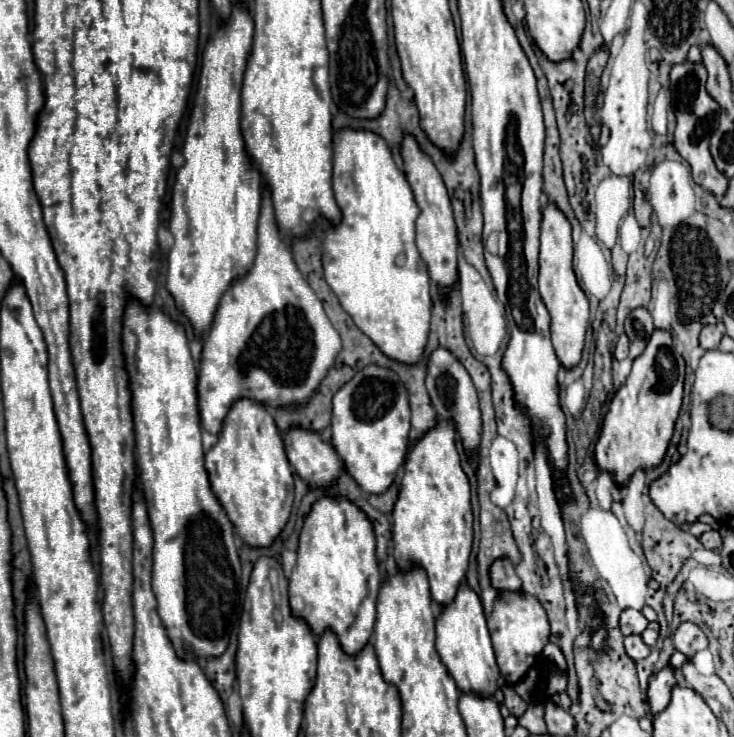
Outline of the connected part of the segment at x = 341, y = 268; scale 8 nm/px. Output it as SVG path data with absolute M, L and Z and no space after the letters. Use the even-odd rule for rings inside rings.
M350 128L334 136L334 192L342 210L342 222L338 226L330 226L326 220L322 220L322 230L326 232L326 240L322 244L326 282L356 326L368 334L368 338L372 338L372 342L376 342L376 346L388 354L388 358L396 362L420 362L428 342L432 310L428 268L414 244L414 222L420 210L404 174L394 164L392 152L384 138L372 132L356 132ZM400 254L404 254L404 260L396 262Z

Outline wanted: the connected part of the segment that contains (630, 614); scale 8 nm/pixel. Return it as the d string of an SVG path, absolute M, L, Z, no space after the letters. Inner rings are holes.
M624 610L622 616L620 616L620 628L622 628L622 634L624 636L630 636L630 634L642 634L648 626L648 620L644 618L644 614L640 610Z

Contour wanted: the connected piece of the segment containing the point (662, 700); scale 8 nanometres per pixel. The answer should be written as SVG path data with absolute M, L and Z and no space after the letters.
M666 666L658 674L652 676L648 686L648 704L652 714L660 714L668 706L670 692L674 686L676 686L676 676L672 666Z

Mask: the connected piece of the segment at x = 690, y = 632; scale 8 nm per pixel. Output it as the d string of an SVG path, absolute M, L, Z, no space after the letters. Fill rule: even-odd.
M684 622L676 628L674 636L672 636L674 648L686 656L694 656L698 650L708 646L708 638L702 632L702 628L694 622Z

